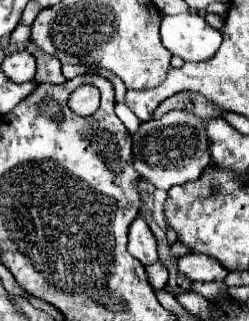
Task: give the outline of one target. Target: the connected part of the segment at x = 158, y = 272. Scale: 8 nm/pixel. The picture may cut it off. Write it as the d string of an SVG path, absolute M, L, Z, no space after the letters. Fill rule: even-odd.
M161 262L149 264L147 266L147 276L149 276L149 282L151 282L153 288L165 288L165 284L167 284L167 268Z

